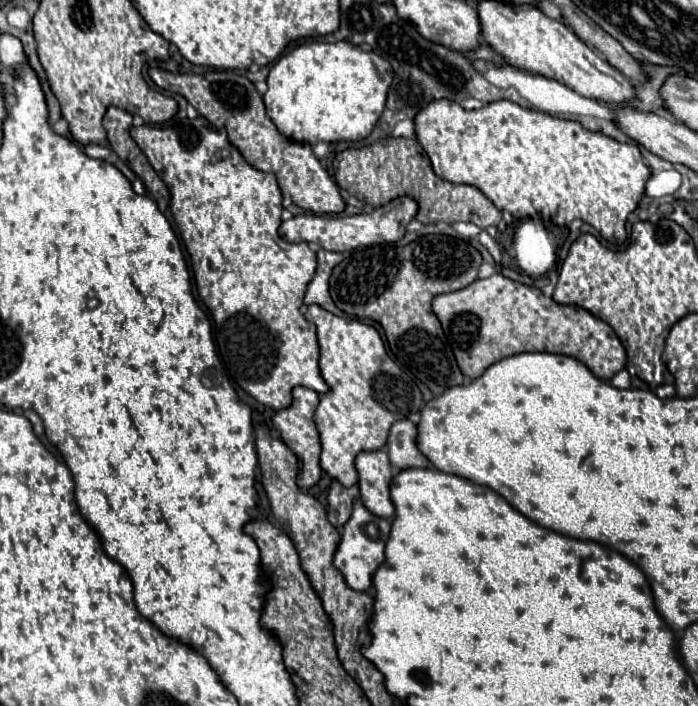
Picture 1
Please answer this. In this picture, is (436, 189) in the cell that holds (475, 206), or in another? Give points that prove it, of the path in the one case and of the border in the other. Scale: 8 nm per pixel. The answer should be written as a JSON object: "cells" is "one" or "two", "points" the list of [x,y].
{"cells":"one","points":[[458,206]]}

